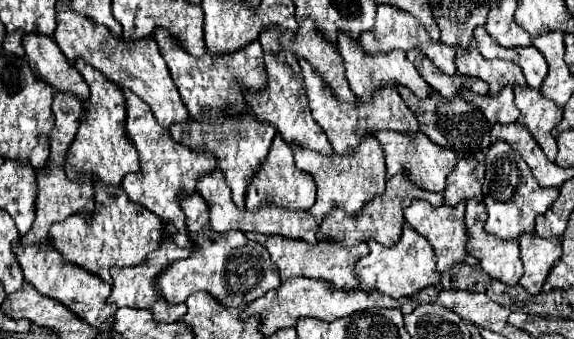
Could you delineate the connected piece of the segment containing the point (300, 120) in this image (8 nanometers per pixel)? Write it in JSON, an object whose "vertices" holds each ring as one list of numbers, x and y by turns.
{"vertices":[[291,51,265,53,265,71,267,71,267,91,263,91,263,95,247,95,247,103,251,105,255,117,259,121,271,123,287,143,299,143,323,155,331,155,333,151,331,143,327,143,327,135,323,135,323,129,311,117,303,81,297,81,299,65,291,55]]}

